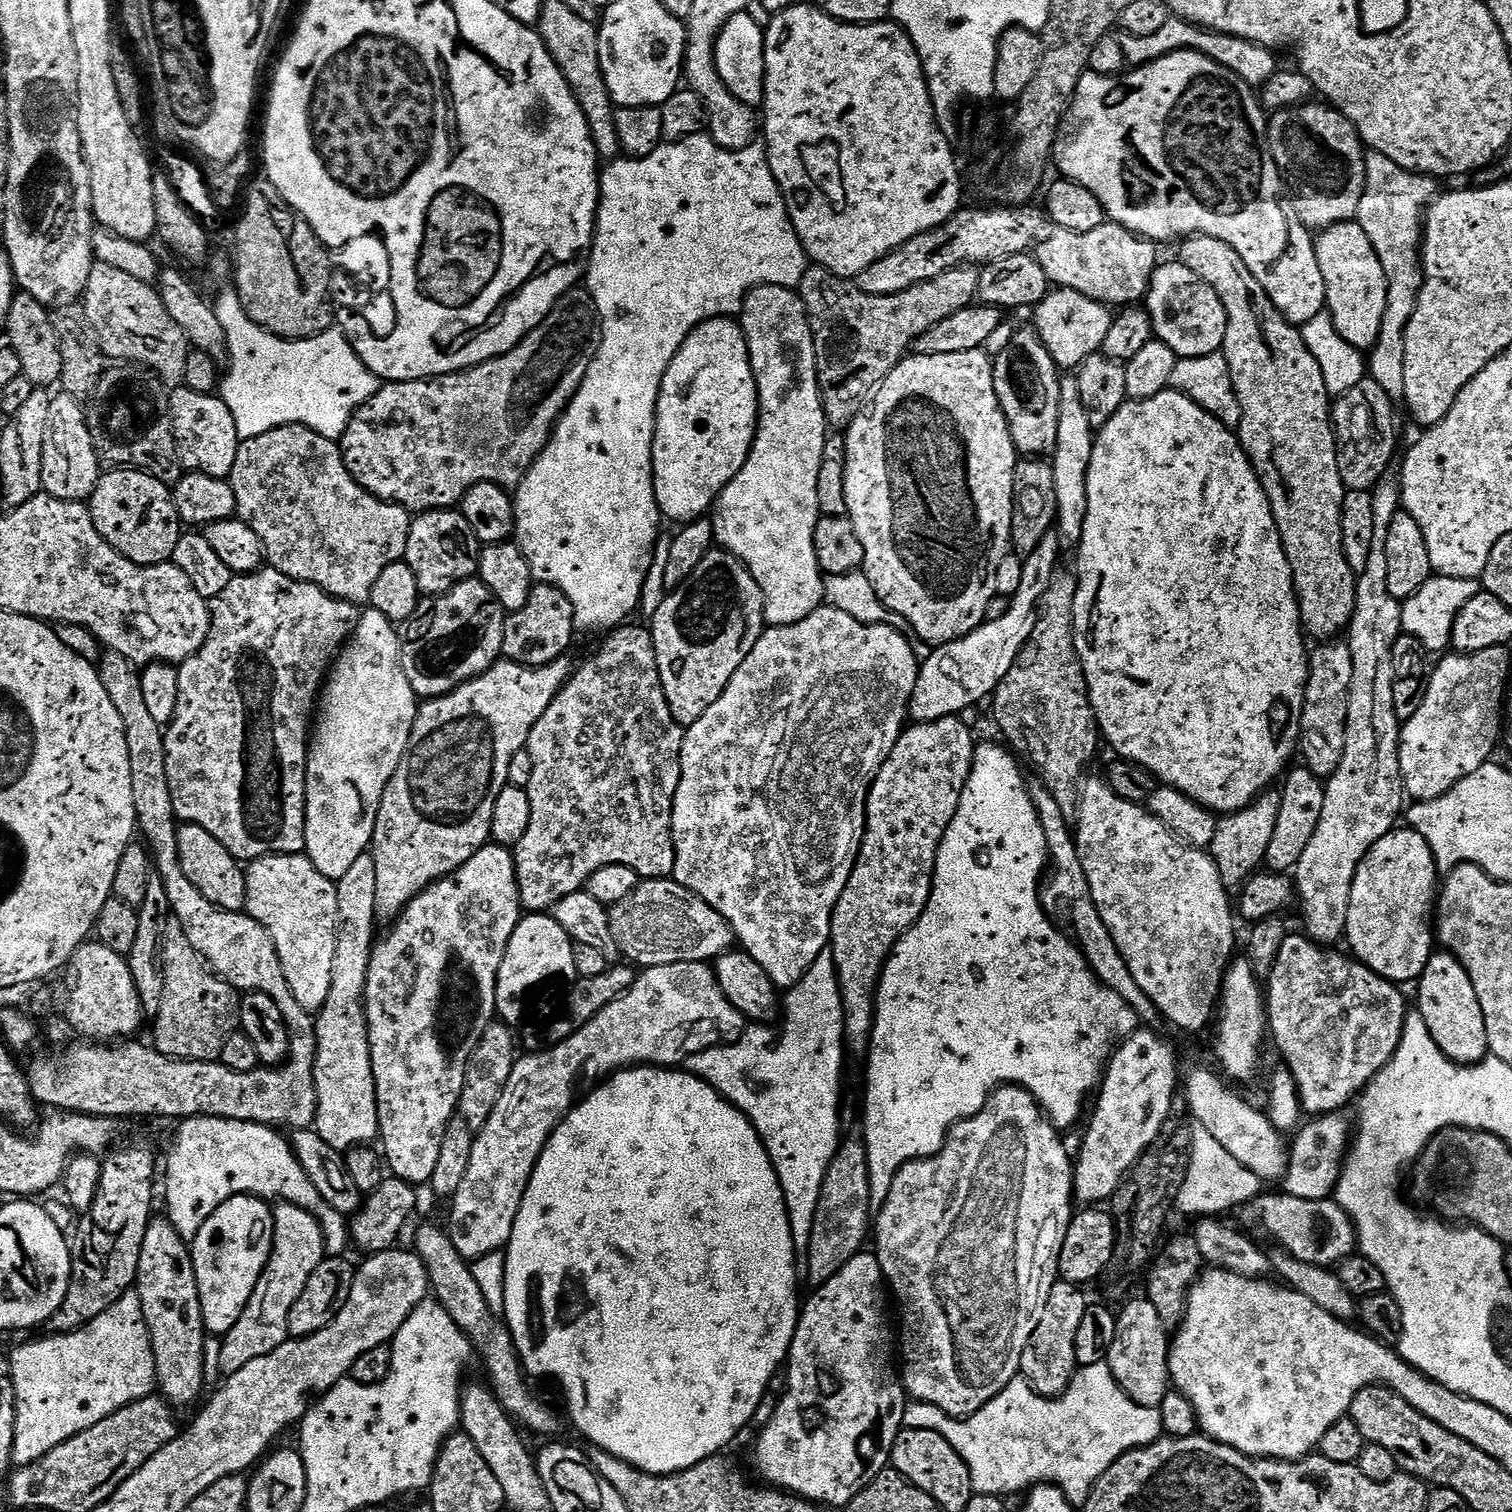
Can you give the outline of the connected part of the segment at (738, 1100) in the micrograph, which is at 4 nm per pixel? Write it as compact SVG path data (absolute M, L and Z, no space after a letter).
M822 954L819 956L808 967L808 973L794 987L787 989L785 996L788 997L785 1000L783 997L782 1000L782 1008L784 1004L784 1025L781 1026L780 1032L775 1032L772 1028L764 1028L768 1026L745 1027L731 1042L724 1042L719 1046L711 1048L703 1048L701 1052L695 1052L695 1054L689 1056L686 1061L686 1070L690 1074L694 1074L698 1078L705 1080L714 1090L718 1090L724 1095L724 1099L729 1100L741 1114L748 1117L748 1121L756 1128L756 1132L759 1134L761 1140L763 1140L765 1148L768 1149L768 1157L771 1158L772 1165L776 1167L776 1173L784 1191L784 1201L788 1207L788 1217L792 1223L792 1231L796 1234L804 1234L808 1232L809 1225L815 1216L817 1196L820 1193L821 1186L823 1186L828 1164L836 1156L838 1143L842 1138L842 1135L840 1136L840 1079L844 1076L844 1056L846 1057L846 1049L842 1033L840 985L836 983L836 965L833 964L831 955Z

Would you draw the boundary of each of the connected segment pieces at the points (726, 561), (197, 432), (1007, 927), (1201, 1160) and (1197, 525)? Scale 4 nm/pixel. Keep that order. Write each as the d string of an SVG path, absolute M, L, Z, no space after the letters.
M723 550L706 553L696 569L669 592L652 616L650 631L666 702L672 717L687 726L718 702L734 670L751 653L766 624L764 599L747 566Z
M184 385L171 389L168 397L169 416L181 467L188 472L202 472L210 477L227 479L242 443L228 406L219 395L192 391Z
M996 744L975 745L972 753L972 769L964 789L959 792L957 810L952 821L944 829L940 847L936 849L936 866L932 870L932 889L924 907L924 913L915 924L896 941L884 971L880 974L880 983L876 986L876 1010L872 1022L868 1058L868 1085L864 1088L864 1136L867 1156L894 1158L899 1166L909 1160L922 1160L925 1156L934 1156L944 1145L949 1130L959 1120L968 1120L979 1112L989 1095L1005 1084L1015 1084L1027 1090L1044 1109L1044 1115L1053 1125L1072 1124L1084 1108L1084 1099L1088 1091L1095 1089L1102 1079L1102 1073L1118 1044L1118 1035L1137 1031L1136 1011L1125 1002L1113 988L1106 988L1088 963L1075 943L1050 919L1043 903L1042 892L1036 883L1041 883L1042 873L1048 863L1046 834L1040 825L1036 807L1032 804L1029 785L1024 785L1024 776L1016 765L1017 757L1007 747L999 748Z
M1199 1126L1193 1129L1188 1146L1188 1168L1184 1171L1184 1181L1174 1197L1175 1211L1185 1212L1191 1218L1212 1218L1217 1214L1224 1214L1220 1212L1227 1208L1239 1209L1261 1195L1262 1181L1259 1176L1242 1166L1210 1131Z
M1175 390L1159 392L1154 394L1154 398L1125 402L1118 410L1118 414L1114 414L1114 418L1110 418L1110 422L1106 422L1106 426L1099 429L1094 436L1088 477L1086 478L1086 518L1082 526L1082 538L1078 541L1079 548L1080 553L1076 556L1076 568L1074 567L1076 593L1074 594L1074 614L1072 615L1072 637L1080 665L1084 671L1084 682L1088 687L1088 701L1092 707L1092 715L1103 743L1105 740L1116 751L1115 755L1119 759L1142 766L1146 771L1151 772L1161 785L1176 788L1182 794L1189 796L1195 804L1207 808L1209 812L1213 814L1241 812L1261 792L1271 789L1275 785L1272 783L1276 779L1277 783L1285 775L1286 769L1289 767L1288 759L1292 755L1294 757L1297 755L1310 652L1307 647L1304 649L1306 636L1300 623L1300 604L1296 601L1296 588L1292 585L1292 571L1290 570L1290 562L1286 558L1284 543L1280 541L1280 531L1274 522L1274 514L1268 496L1260 485L1260 479L1256 477L1256 470L1252 467L1252 461L1248 459L1247 454L1244 453L1244 447L1240 445L1237 433L1217 419L1216 416L1211 416L1202 410L1189 396Z

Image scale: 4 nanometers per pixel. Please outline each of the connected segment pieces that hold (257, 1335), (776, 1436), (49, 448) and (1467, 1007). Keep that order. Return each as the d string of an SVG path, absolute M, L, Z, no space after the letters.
M280 1202L272 1208L272 1253L262 1278L238 1322L219 1341L220 1368L224 1374L242 1370L246 1362L270 1354L278 1346L290 1339L288 1319L290 1306L298 1302L298 1294L306 1287L306 1282L314 1270L326 1259L322 1226L311 1212L287 1202Z
M861 1250L857 1253L856 1256L850 1258L848 1262L832 1278L830 1278L824 1285L817 1287L815 1291L812 1293L813 1296L809 1298L809 1300L805 1299L802 1304L802 1311L800 1313L800 1320L796 1323L796 1333L794 1334L794 1338L792 1339L792 1345L790 1346L790 1350L788 1351L788 1358L786 1361L786 1387L783 1395L779 1397L778 1402L780 1405L776 1408L776 1413L773 1414L772 1417L768 1420L768 1425L765 1426L764 1429L760 1432L760 1437L756 1440L756 1468L760 1471L760 1476L765 1485L771 1486L777 1490L783 1490L794 1496L802 1496L805 1500L813 1501L821 1506L828 1504L833 1504L836 1507L836 1510L843 1509L844 1505L848 1504L855 1498L857 1494L865 1488L868 1483L870 1483L878 1473L885 1471L889 1467L890 1457L892 1454L892 1447L894 1446L894 1442L896 1441L897 1436L900 1435L902 1431L902 1425L904 1423L904 1410L906 1407L906 1393L904 1390L903 1383L898 1379L898 1372L892 1369L892 1356L894 1360L894 1340L888 1337L888 1328L884 1325L884 1316L880 1313L880 1284L882 1288L882 1277L880 1275L880 1264L876 1260L875 1255L871 1251Z
M58 392L49 405L43 426L42 490L62 501L87 501L102 475L83 405L70 394Z
M1433 951L1426 962L1426 970L1418 981L1420 987L1420 1004L1418 1011L1422 1014L1422 1022L1426 1022L1426 1030L1430 1030L1430 1038L1455 1064L1478 1064L1489 1055L1486 1038L1486 1018L1482 1018L1482 1006L1478 1006L1478 994L1474 994L1474 982L1470 982L1470 974L1458 958L1451 952Z

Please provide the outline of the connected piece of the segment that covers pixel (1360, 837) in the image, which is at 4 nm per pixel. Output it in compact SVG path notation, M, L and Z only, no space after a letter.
M1385 478L1372 489L1372 509L1374 510L1374 542L1370 550L1370 562L1366 562L1366 570L1362 570L1358 574L1356 582L1356 605L1354 606L1354 614L1352 615L1352 623L1346 629L1346 643L1350 650L1350 658L1354 666L1354 676L1348 687L1348 725L1346 726L1346 746L1342 754L1342 762L1338 766L1338 770L1327 777L1324 786L1324 801L1322 802L1322 818L1318 818L1318 830L1314 830L1314 838L1310 838L1310 843L1306 845L1306 851L1303 852L1302 858L1298 858L1294 869L1294 892L1298 897L1298 904L1304 907L1304 928L1309 940L1316 941L1321 946L1332 946L1336 939L1343 937L1346 933L1346 914L1350 910L1350 890L1354 882L1354 874L1358 870L1358 866L1362 862L1362 858L1366 858L1366 854L1374 846L1374 842L1378 842L1378 838L1382 838L1385 834L1397 827L1399 818L1402 816L1402 809L1405 807L1406 793L1404 791L1404 775L1400 773L1400 730L1401 721L1396 718L1394 710L1394 666L1392 665L1392 647L1398 637L1402 635L1402 614L1404 609L1401 601L1395 600L1388 589L1388 571L1386 570L1386 530L1390 526L1390 522L1394 522L1394 514L1401 511L1400 502L1400 486L1395 479Z

